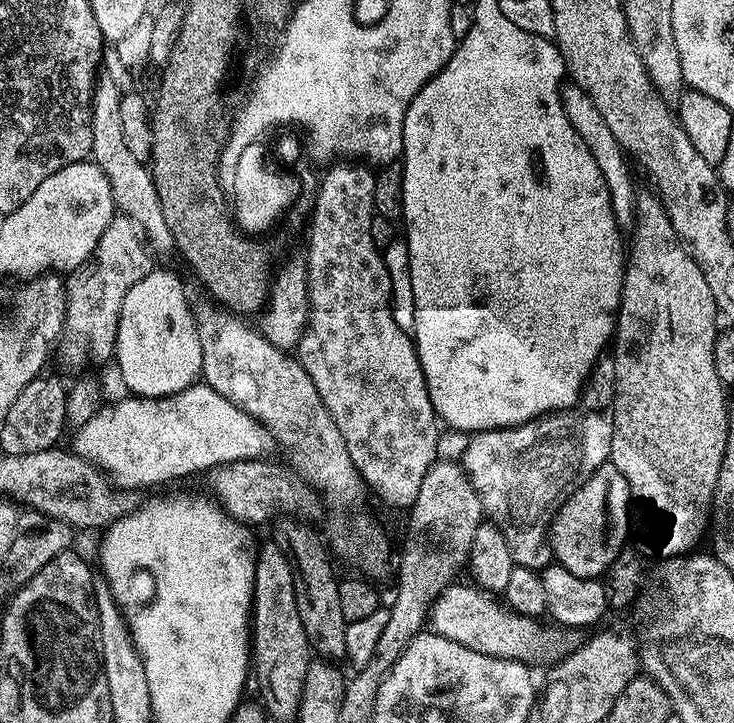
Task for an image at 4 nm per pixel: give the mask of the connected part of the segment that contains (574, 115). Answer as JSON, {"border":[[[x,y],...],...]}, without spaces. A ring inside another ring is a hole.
{"border":[[[568,82],[561,87],[560,97],[562,106],[566,110],[566,118],[570,118],[570,126],[574,126],[574,130],[578,130],[578,138],[582,138],[582,142],[586,142],[586,150],[590,150],[590,154],[594,154],[594,162],[598,162],[598,170],[602,170],[606,190],[610,190],[610,206],[614,210],[616,225],[622,230],[631,229],[636,222],[638,187],[636,188],[635,182],[632,181],[632,170],[628,166],[630,160],[624,147],[618,142],[618,138],[614,138],[610,126],[606,126],[606,118],[602,118],[602,114],[598,114],[598,106],[594,106],[594,102],[590,102],[590,94],[586,94],[586,90]]]}

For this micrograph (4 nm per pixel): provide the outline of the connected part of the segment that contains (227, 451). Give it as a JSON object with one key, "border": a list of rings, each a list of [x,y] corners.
{"border":[[[203,382],[192,384],[173,396],[145,398],[128,394],[125,397],[125,400],[116,400],[113,404],[105,403],[84,425],[77,427],[71,444],[74,451],[95,464],[121,488],[152,488],[155,484],[164,484],[179,476],[207,473],[217,464],[258,460],[267,457],[267,452],[274,448],[272,435],[254,417],[234,406],[234,402],[222,398],[218,390]]]}

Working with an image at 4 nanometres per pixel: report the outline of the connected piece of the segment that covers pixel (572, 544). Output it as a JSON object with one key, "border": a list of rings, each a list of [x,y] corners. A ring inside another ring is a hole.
{"border":[[[611,462],[598,466],[561,503],[552,518],[550,543],[555,563],[566,566],[578,578],[603,577],[617,554],[629,543],[628,515],[632,508],[632,491],[626,478],[622,478]]]}

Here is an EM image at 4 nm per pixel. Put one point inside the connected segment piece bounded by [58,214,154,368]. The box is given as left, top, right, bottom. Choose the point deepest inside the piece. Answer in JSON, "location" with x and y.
{"location":[94,292]}

